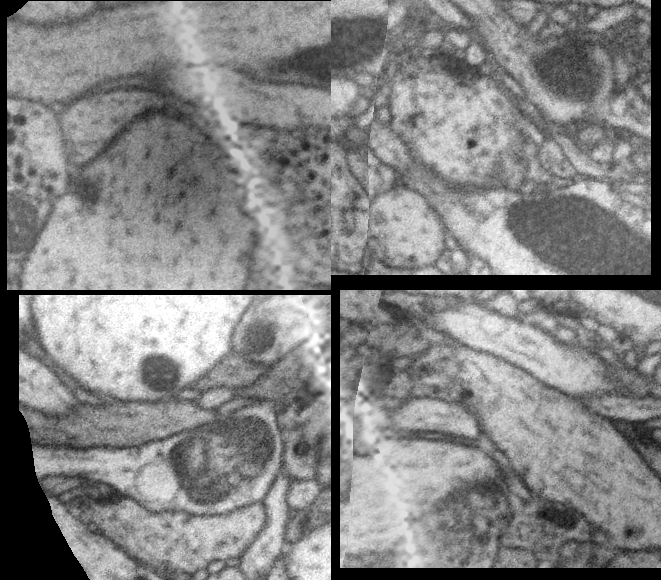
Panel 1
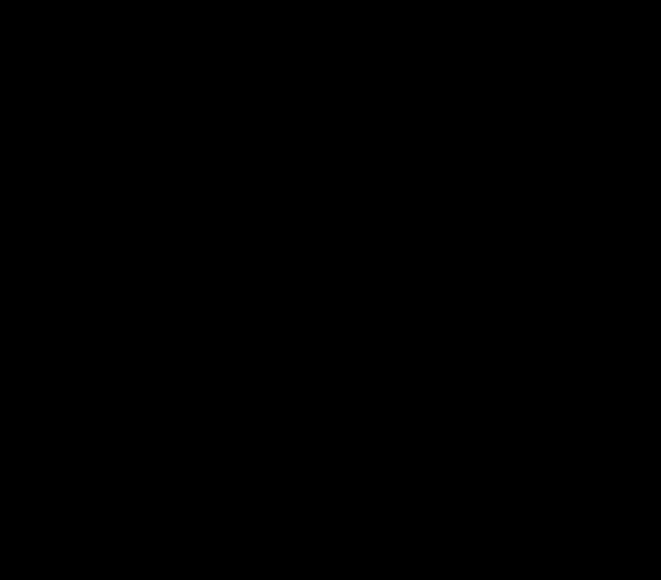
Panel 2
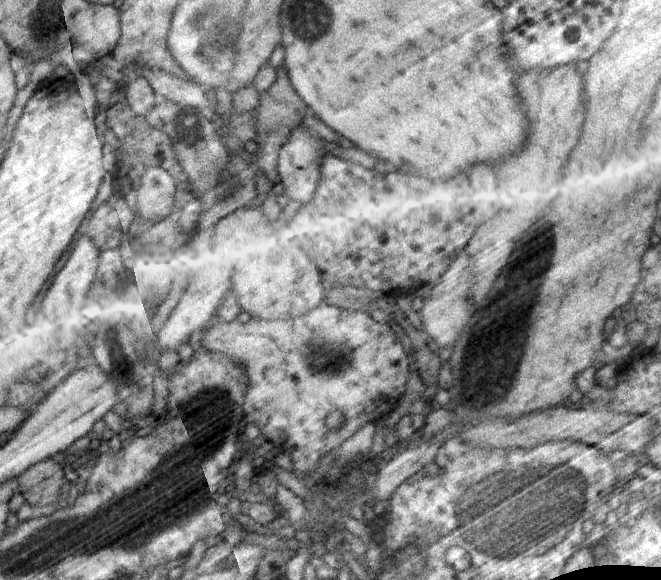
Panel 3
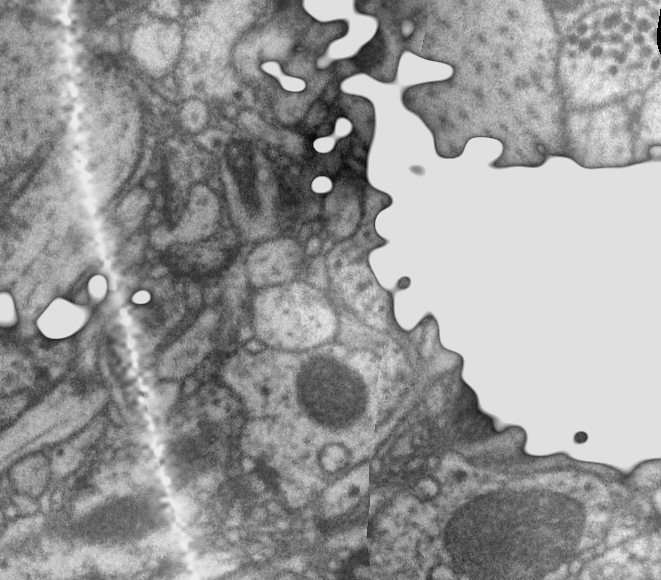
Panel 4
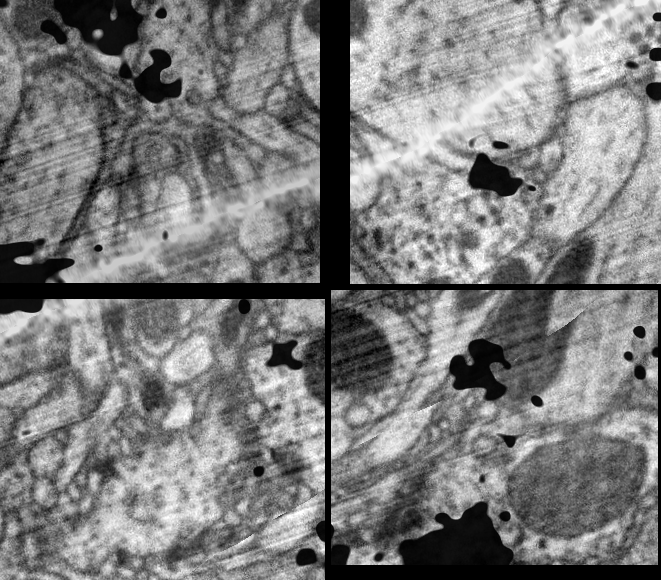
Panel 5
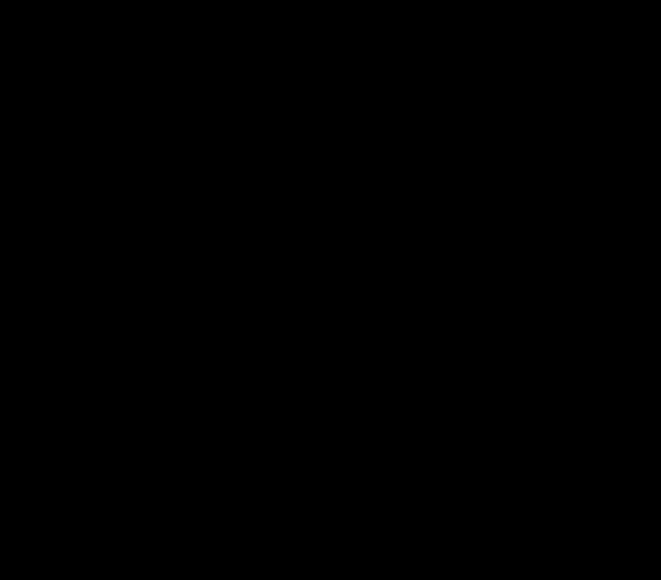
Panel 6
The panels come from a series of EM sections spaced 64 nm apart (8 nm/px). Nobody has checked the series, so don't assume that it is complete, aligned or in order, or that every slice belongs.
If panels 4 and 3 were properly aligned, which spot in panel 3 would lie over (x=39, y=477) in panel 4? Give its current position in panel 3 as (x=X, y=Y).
(x=47, y=481)

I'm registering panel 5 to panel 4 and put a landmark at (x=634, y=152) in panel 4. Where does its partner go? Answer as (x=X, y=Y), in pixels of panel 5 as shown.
(x=652, y=119)

